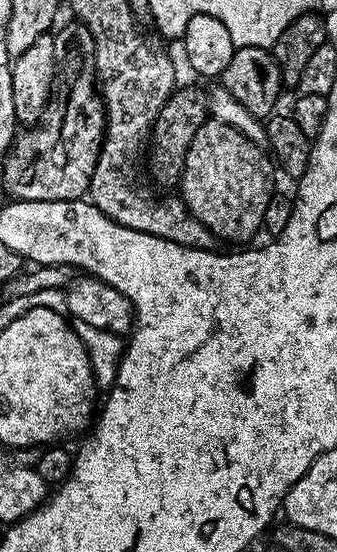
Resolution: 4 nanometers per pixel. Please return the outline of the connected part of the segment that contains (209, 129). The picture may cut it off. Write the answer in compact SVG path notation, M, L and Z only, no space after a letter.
M210 118L199 129L199 133L195 133L191 149L187 149L185 170L179 180L179 197L189 214L198 219L218 240L230 239L233 245L245 245L257 230L262 230L267 205L275 194L273 171L275 172L274 164L262 148L249 141L239 129Z

